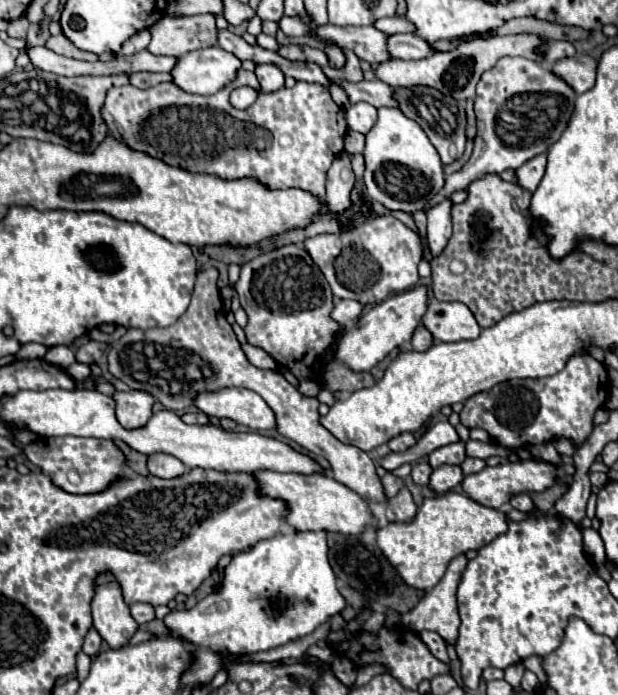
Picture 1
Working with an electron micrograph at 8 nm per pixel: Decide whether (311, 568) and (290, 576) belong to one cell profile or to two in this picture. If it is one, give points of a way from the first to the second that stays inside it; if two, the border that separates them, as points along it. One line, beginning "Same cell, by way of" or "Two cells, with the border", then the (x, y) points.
Same cell, by way of (302, 570)

